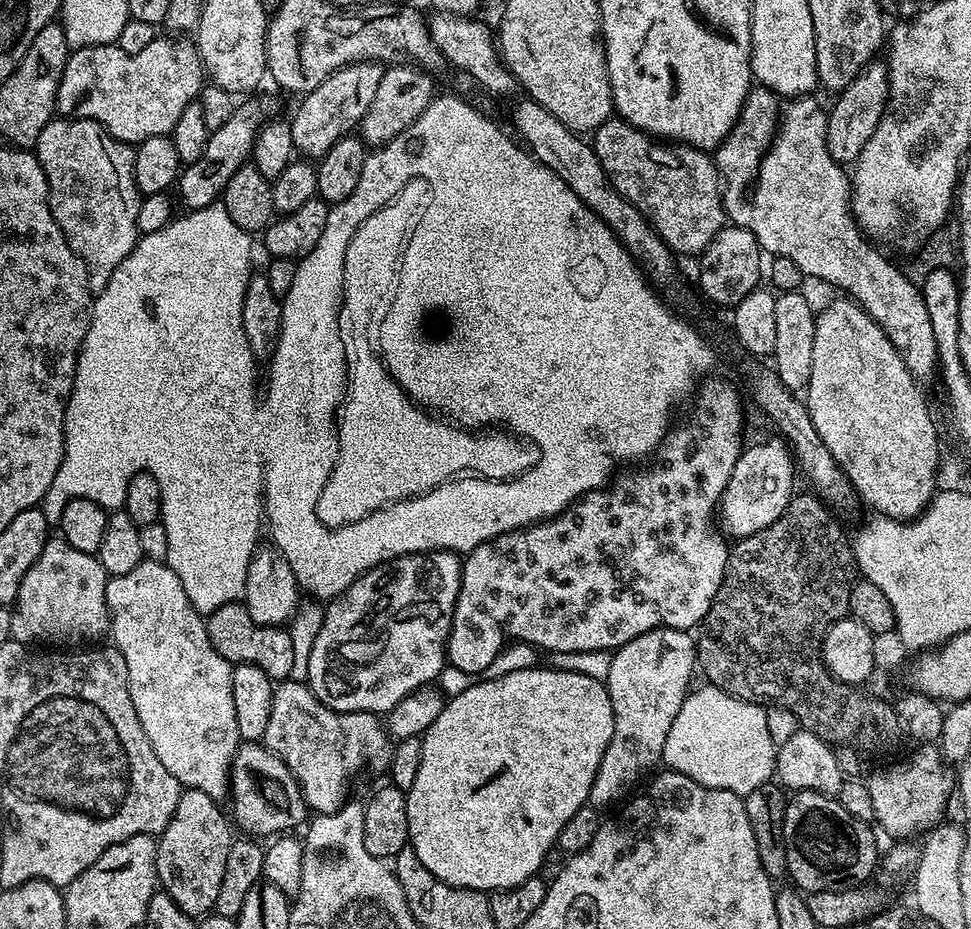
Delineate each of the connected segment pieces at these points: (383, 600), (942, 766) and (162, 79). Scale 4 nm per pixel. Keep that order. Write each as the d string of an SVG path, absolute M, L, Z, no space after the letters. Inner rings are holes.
M416 552L412 556L399 556L396 560L389 560L387 564L379 564L378 567L362 573L342 595L335 597L324 609L324 625L322 630L318 630L318 638L314 638L314 650L310 650L306 683L318 698L318 702L330 706L330 710L335 712L387 714L410 693L431 685L446 667L448 632L452 628L452 615L456 609L456 599L460 589L461 567L461 557L455 552Z
M919 745L910 759L876 771L866 783L873 799L875 823L893 839L909 839L916 830L933 829L943 821L948 798L954 792L954 774L937 745Z
M158 38L138 54L126 54L126 50L119 48L115 42L101 42L88 48L75 49L68 57L56 91L56 112L64 118L98 122L114 139L129 146L141 144L146 138L169 135L182 110L199 97L206 83L206 73L200 51L191 39L168 39L172 40Z

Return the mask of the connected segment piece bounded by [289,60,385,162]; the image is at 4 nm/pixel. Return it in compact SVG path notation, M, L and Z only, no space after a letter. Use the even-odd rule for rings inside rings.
M364 60L361 64L339 68L326 78L326 82L305 93L289 121L295 151L301 157L316 162L326 154L326 150L330 150L330 146L334 146L334 142L338 142L338 138L355 133L366 110L370 110L370 101L378 91L378 82L382 82L384 70L385 65Z

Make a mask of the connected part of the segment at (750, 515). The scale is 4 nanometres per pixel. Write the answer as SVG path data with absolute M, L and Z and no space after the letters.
M775 439L762 444L749 443L741 451L718 509L718 528L725 537L743 538L764 532L788 508L798 468L789 445L783 439Z

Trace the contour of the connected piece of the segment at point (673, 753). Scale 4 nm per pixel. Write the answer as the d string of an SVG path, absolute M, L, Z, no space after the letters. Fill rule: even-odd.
M715 686L703 687L689 691L682 702L682 710L678 710L678 718L674 718L670 734L666 734L663 763L671 771L686 774L702 786L730 790L745 797L750 790L769 783L776 770L777 745L774 740L772 744L772 728L768 725L768 716L760 709L759 703L740 700Z

